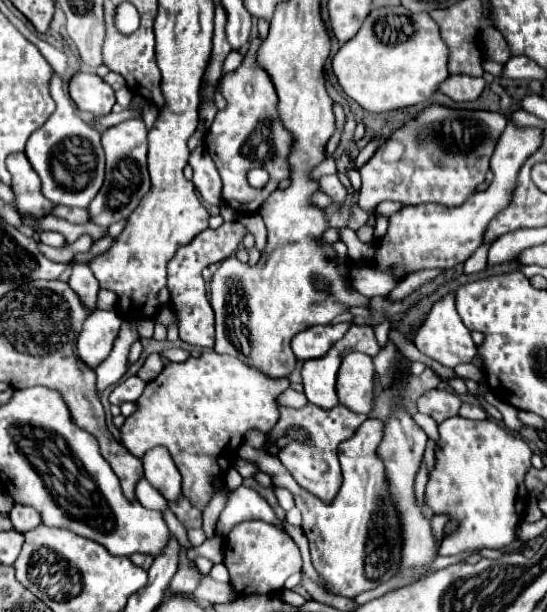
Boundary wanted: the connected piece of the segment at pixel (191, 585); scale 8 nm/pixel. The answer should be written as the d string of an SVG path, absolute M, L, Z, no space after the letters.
M179 560L179 570L175 574L175 578L171 580L171 592L179 592L179 594L193 594L193 590L197 588L201 580L201 574L189 566L189 560L183 564Z

